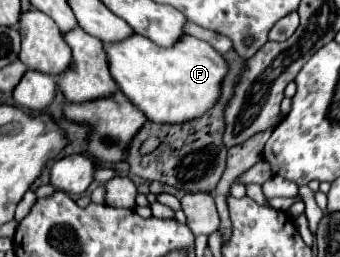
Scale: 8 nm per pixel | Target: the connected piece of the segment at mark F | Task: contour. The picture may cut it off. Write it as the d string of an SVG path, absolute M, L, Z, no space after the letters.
M134 33L126 41L110 45L106 51L112 77L120 91L154 123L176 125L200 119L218 103L222 81L228 75L226 59L210 43L192 35L184 35L178 45L166 49Z

